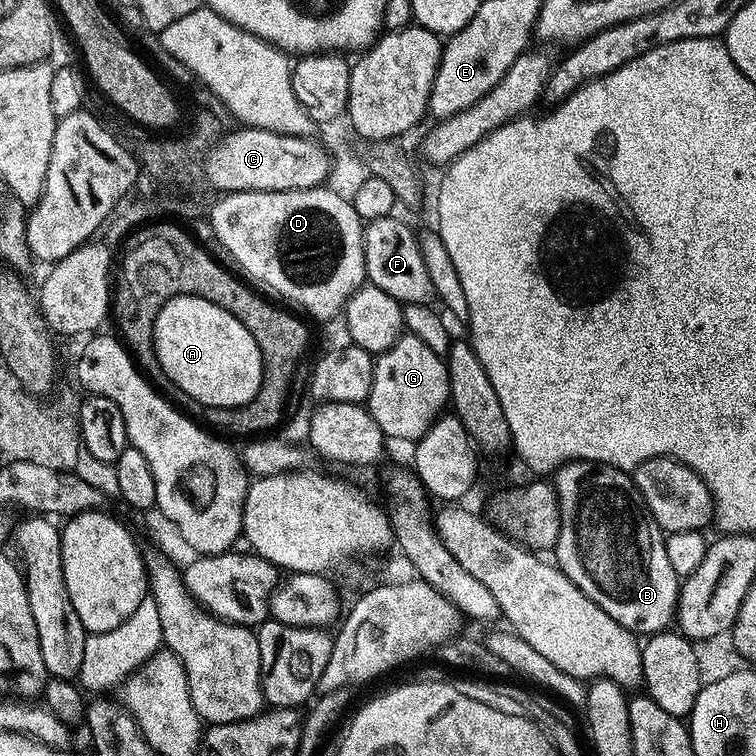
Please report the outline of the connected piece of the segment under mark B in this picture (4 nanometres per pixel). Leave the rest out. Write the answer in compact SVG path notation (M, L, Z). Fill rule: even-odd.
M564 462L554 473L554 487L561 517L568 518L576 508L573 525L563 525L563 543L576 540L585 574L612 599L606 604L608 613L640 634L665 631L676 616L681 581L666 556L665 533L640 497L635 479L622 468Z

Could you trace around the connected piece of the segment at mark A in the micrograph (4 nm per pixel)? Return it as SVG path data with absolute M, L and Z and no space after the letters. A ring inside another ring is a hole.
M185 294L167 300L158 314L156 325L152 327L150 339L156 343L156 360L161 370L198 403L231 410L248 403L258 393L264 372L264 359L258 342L239 316L216 304L211 298Z

